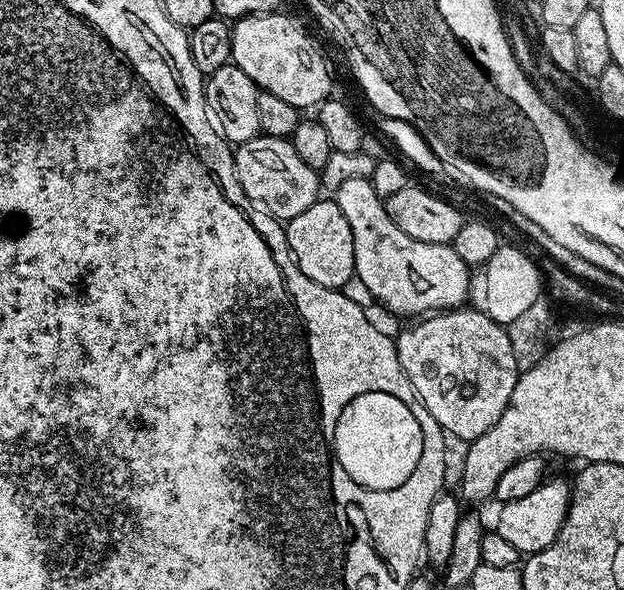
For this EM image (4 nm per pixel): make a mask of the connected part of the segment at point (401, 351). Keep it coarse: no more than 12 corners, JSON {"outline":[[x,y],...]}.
{"outline":[[468,307],[395,337],[449,437],[502,418],[518,361],[507,327]]}

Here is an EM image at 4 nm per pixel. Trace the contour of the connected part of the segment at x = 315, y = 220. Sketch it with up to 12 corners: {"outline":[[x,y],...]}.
{"outline":[[335,199],[287,221],[296,265],[340,290],[356,274],[354,234]]}

